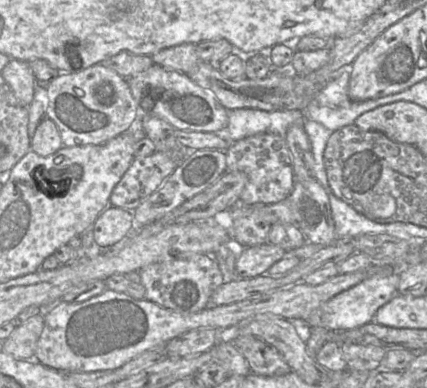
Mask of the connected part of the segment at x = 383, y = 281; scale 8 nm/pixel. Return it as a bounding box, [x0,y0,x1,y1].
[306,270,399,332]

